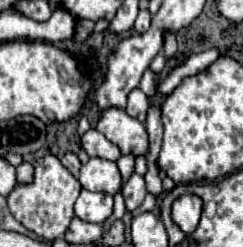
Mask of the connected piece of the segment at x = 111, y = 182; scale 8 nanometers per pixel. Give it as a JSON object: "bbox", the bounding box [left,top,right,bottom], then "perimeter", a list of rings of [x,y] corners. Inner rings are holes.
{"bbox":[78,158,122,196],"perimeter":[[[90,158],[80,168],[78,180],[86,190],[104,192],[104,194],[112,194],[112,196],[122,186],[122,178],[120,178],[120,170],[118,170],[116,162],[110,162],[104,158]]]}

